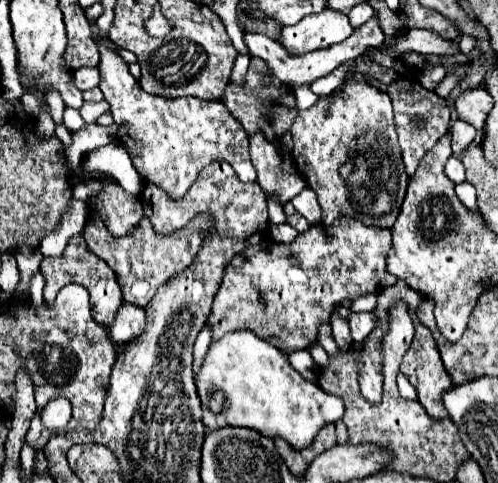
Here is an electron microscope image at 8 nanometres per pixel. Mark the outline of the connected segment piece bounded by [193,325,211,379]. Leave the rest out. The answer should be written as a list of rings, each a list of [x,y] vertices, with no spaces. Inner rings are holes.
[[[205,325],[205,329],[199,333],[195,341],[195,351],[193,351],[193,379],[199,375],[199,365],[203,363],[203,357],[211,345],[211,327]]]

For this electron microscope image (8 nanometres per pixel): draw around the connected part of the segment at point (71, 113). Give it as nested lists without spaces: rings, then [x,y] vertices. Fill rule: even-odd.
[[[65,107],[65,109],[63,109],[63,121],[65,121],[65,127],[67,127],[69,131],[79,131],[79,129],[85,127],[79,111],[77,111],[77,109],[71,109],[71,107]]]

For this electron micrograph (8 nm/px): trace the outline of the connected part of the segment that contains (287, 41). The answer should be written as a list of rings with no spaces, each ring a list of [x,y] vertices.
[[[325,9],[317,15],[307,15],[303,21],[291,27],[281,29],[279,43],[295,55],[303,55],[317,49],[327,49],[333,43],[345,41],[353,33],[347,15]]]

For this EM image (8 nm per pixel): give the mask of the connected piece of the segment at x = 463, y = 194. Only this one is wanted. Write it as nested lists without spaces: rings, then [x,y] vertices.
[[[461,183],[457,185],[457,197],[461,199],[461,203],[469,209],[469,211],[477,211],[477,201],[475,201],[475,187],[471,187],[471,183]]]

